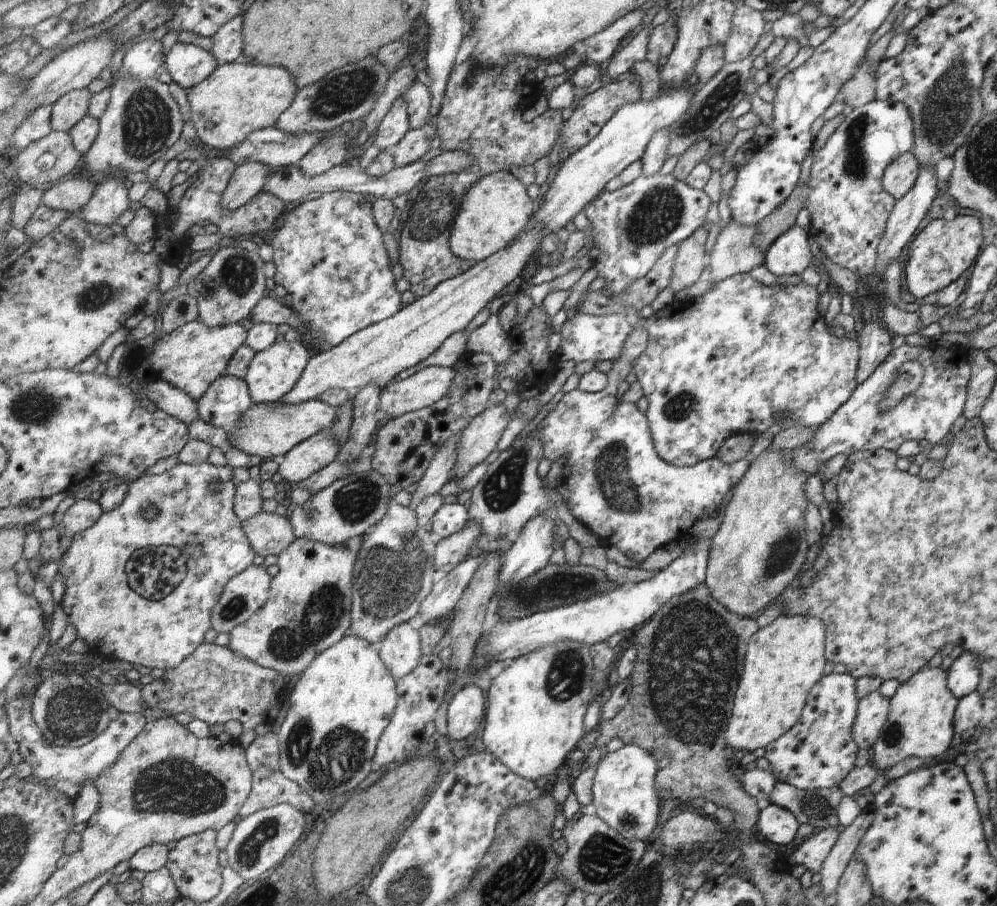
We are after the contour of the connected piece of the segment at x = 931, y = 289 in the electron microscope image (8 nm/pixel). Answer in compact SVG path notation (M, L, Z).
M956 214L949 221L931 220L909 244L907 262L903 266L906 282L904 287L918 299L941 290L947 283L961 276L962 272L971 268L981 246L980 224L975 217Z

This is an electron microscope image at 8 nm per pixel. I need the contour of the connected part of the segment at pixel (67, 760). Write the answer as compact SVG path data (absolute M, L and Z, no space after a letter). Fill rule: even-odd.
M19 695L5 704L5 708L10 722L11 739L19 742L20 756L33 767L33 779L41 782L42 780L49 780L49 778L55 781L68 780L81 785L81 788L83 788L87 781L95 783L98 776L105 772L105 769L108 769L109 766L113 766L117 762L121 752L137 738L137 735L148 723L144 713L120 713L111 722L109 728L95 738L95 740L80 747L62 747L45 738L45 735L37 726L32 711L33 705L33 697Z

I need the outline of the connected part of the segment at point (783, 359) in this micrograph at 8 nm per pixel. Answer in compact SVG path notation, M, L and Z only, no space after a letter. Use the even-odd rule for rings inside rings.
M737 273L714 284L700 296L687 299L673 307L655 311L653 316L647 318L642 315L642 311L635 309L627 309L623 313L603 315L600 317L577 313L562 326L560 330L561 345L556 352L561 361L574 360L577 363L583 362L583 360L594 360L595 362L599 360L610 360L611 363L614 363L624 350L626 337L639 327L647 329L650 334L649 344L644 354L636 360L635 374L637 380L642 384L644 396L650 402L648 410L645 413L648 415L653 440L656 443L656 449L661 458L678 467L690 467L705 459L715 457L725 438L736 432L749 433L756 436L761 432L765 432L765 430L769 430L773 434L777 434L780 430L789 428L794 424L800 424L801 426L815 430L849 398L851 391L856 387L854 372L857 368L858 344L853 333L839 338L827 332L827 325L824 323L823 317L817 313L818 296L815 287L813 285L807 285L803 281L789 286L766 286L753 279L749 273ZM778 413L788 413L788 417L776 419Z

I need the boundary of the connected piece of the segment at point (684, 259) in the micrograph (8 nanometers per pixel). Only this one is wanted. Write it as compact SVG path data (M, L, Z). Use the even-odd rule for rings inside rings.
M700 227L696 233L681 242L670 286L674 292L687 288L702 278L706 256L703 244L707 238L706 234L707 231Z

